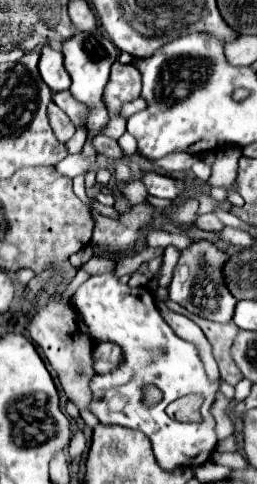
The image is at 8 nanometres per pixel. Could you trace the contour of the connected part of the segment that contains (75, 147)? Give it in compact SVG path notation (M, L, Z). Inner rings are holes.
M82 126L76 130L76 136L72 136L72 140L66 144L70 154L77 154L82 150L86 142L86 130L82 130Z

